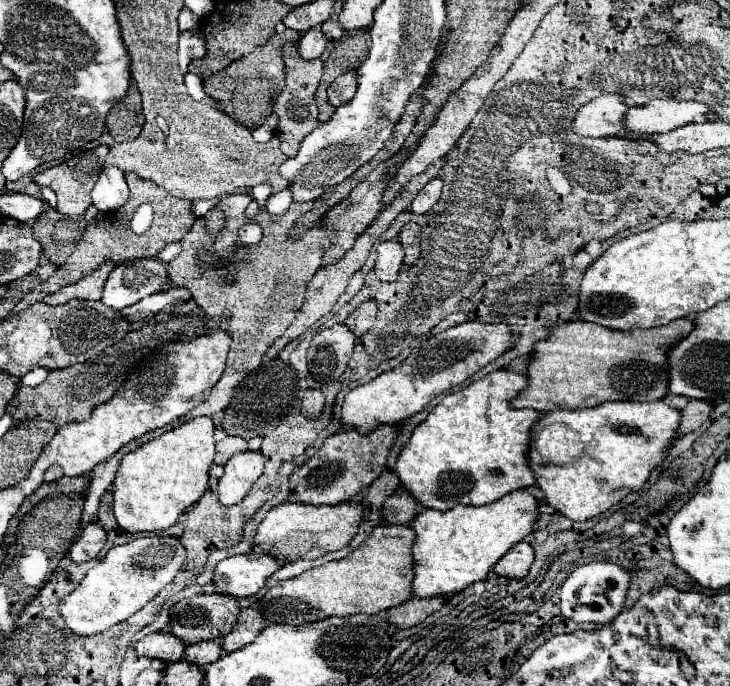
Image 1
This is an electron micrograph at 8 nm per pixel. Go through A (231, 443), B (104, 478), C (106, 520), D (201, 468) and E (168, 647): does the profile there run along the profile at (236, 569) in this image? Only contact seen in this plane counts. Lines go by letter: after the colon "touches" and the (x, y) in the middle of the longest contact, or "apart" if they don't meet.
A: apart
B: apart
C: apart
D: apart
E: apart

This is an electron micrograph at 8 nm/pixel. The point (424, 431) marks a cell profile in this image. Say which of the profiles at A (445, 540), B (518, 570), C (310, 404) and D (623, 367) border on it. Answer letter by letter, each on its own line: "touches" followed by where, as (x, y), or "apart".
A: touches (472, 504)
B: apart
C: apart
D: touches (517, 394)

